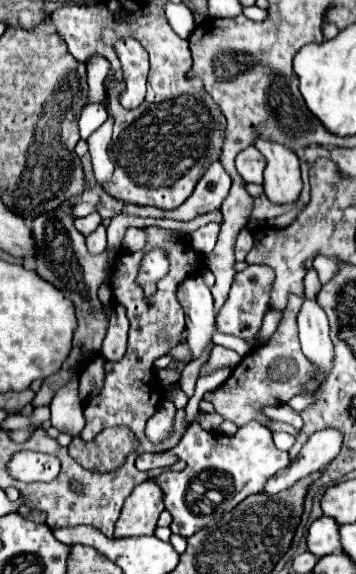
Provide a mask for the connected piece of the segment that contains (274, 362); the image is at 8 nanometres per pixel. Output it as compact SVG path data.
M290 294L288 297L288 306L284 310L282 324L272 334L272 340L268 344L252 350L240 362L240 366L236 366L232 370L232 376L220 388L204 394L204 400L212 402L214 408L216 408L216 412L224 420L234 422L238 428L244 426L244 424L248 424L248 422L252 422L252 420L258 420L262 426L268 428L270 418L266 418L266 414L262 412L266 406L286 404L292 396L296 396L296 394L300 394L300 392L310 390L310 388L316 386L314 366L302 354L300 342L298 342L297 314L303 301L302 297Z

